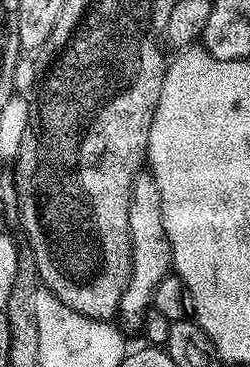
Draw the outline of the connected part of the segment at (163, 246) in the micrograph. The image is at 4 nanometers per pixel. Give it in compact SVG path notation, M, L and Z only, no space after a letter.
M139 173L130 187L130 208L128 209L130 226L130 280L118 302L117 322L126 333L141 332L147 311L151 310L156 285L164 276L171 274L170 242L164 229L164 209L160 189L154 176Z

